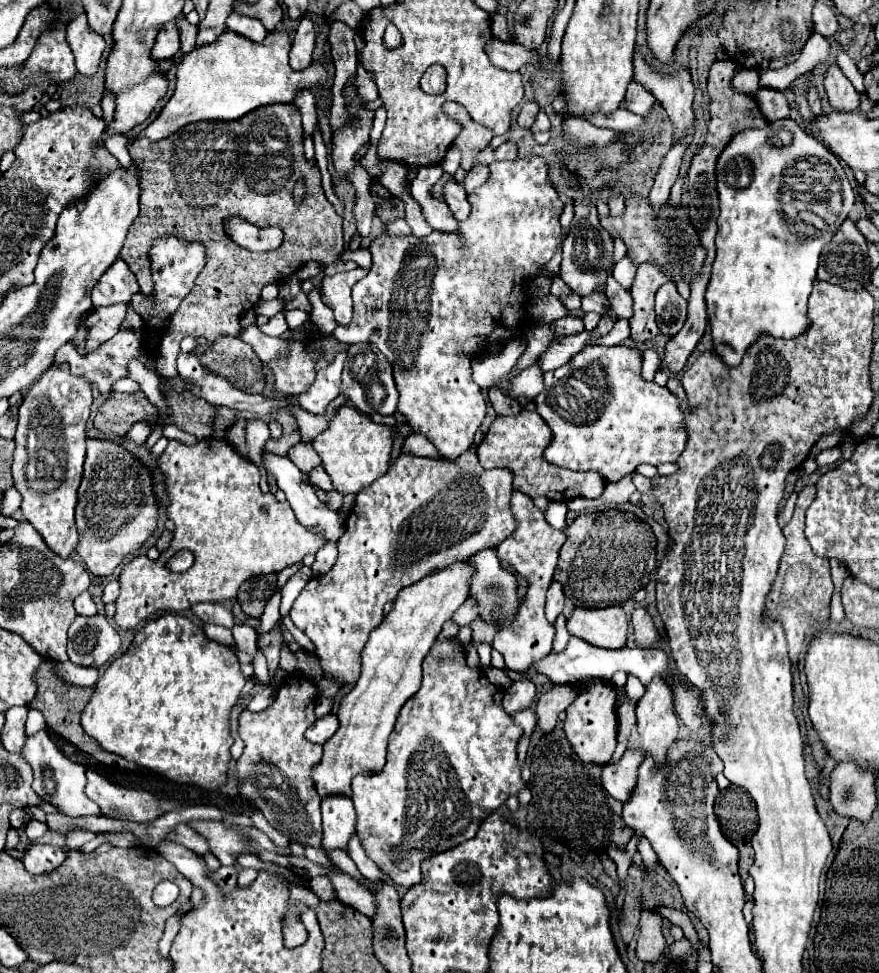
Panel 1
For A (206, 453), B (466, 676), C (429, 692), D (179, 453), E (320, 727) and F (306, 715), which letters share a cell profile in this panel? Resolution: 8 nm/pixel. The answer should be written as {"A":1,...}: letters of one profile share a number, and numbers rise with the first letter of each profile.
{"A":1,"B":2,"C":2,"D":1,"E":3,"F":4}

